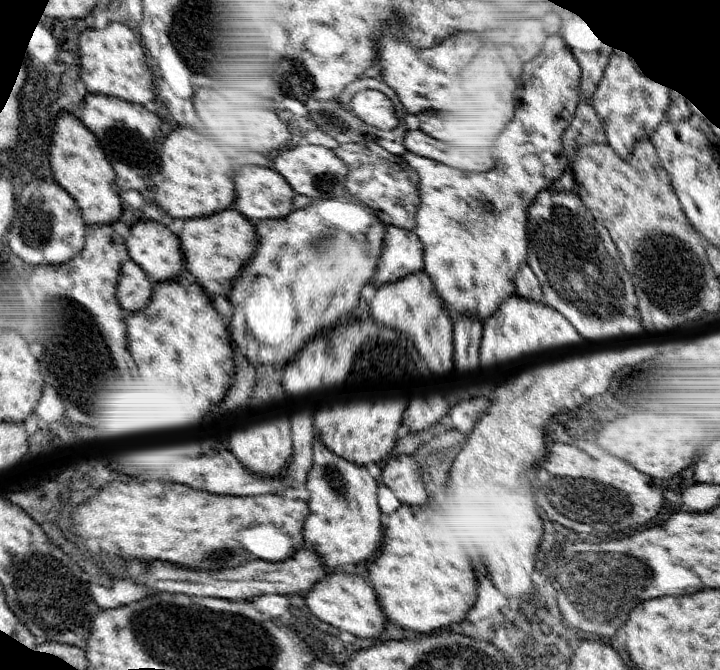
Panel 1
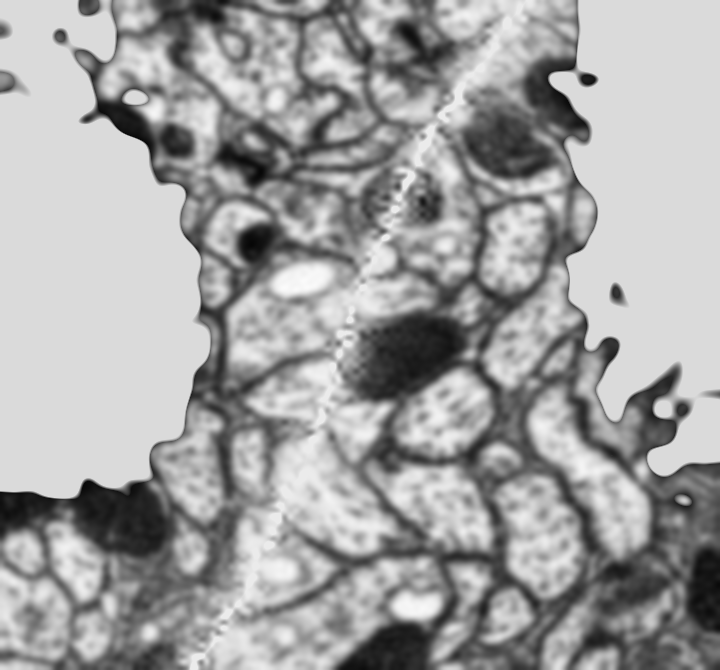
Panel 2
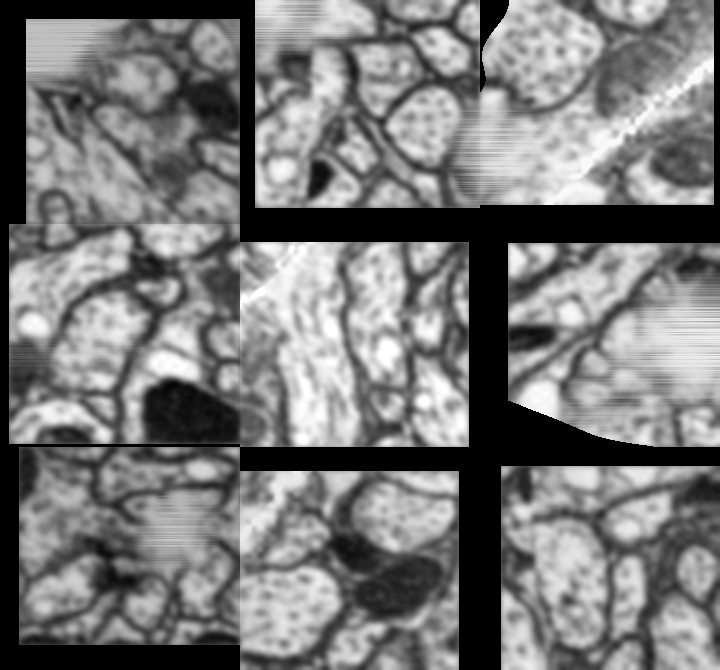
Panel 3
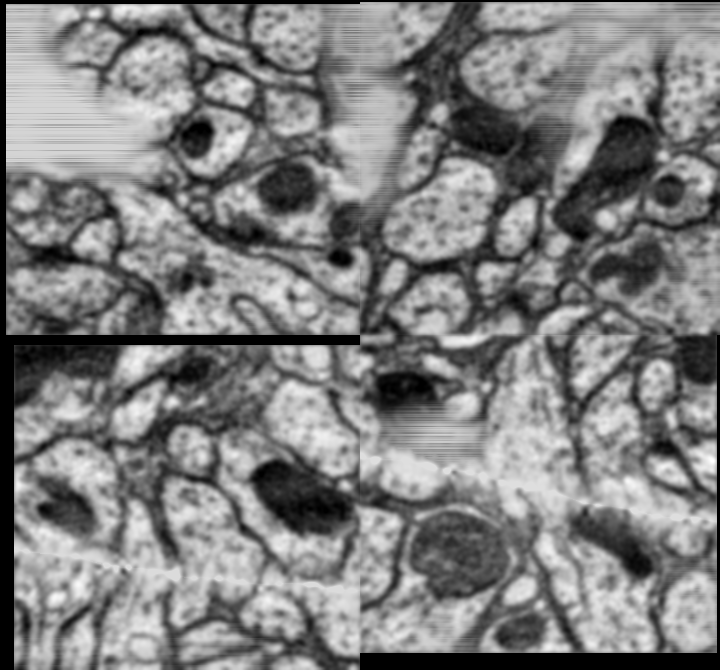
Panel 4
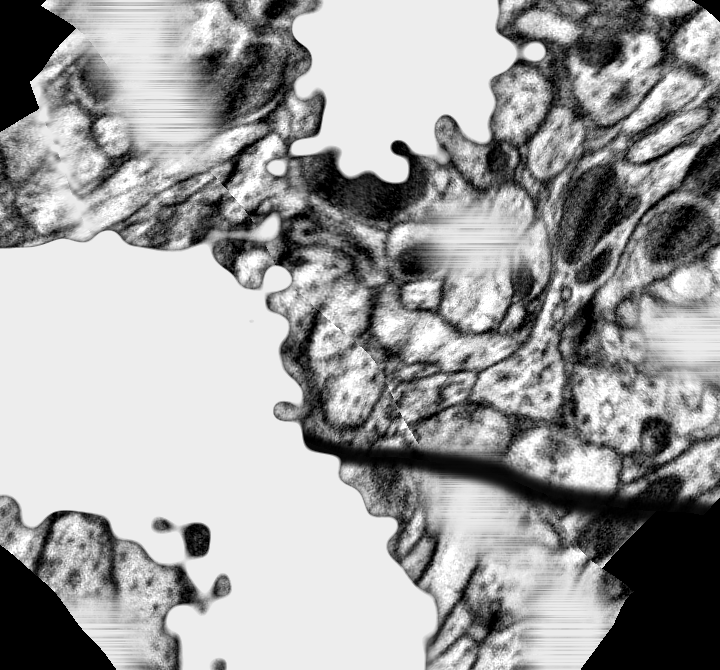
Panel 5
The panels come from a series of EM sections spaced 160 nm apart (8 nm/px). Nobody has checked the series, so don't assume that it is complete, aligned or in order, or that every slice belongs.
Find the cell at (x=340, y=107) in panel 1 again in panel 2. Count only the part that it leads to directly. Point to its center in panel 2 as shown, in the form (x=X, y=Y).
(x=278, y=163)

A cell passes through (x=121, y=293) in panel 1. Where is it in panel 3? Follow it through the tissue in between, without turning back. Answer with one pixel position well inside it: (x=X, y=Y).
(x=469, y=21)

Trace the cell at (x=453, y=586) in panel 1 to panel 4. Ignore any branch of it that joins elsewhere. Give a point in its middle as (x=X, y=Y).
(x=609, y=446)

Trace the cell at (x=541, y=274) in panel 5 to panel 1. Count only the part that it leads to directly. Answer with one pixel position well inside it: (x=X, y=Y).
(x=313, y=168)

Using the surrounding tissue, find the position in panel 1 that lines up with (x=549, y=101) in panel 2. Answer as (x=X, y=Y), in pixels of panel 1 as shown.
(x=640, y=265)

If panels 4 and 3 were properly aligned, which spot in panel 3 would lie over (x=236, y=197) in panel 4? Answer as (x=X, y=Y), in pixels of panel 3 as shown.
(x=101, y=69)

